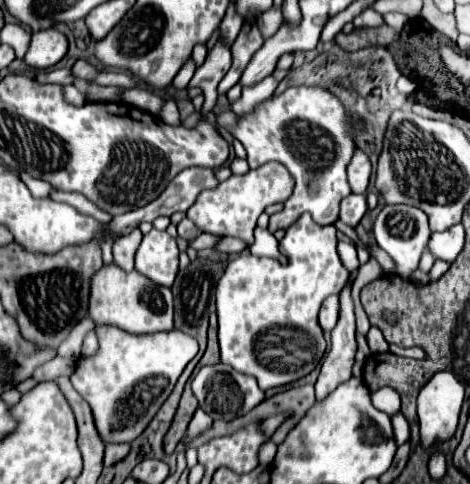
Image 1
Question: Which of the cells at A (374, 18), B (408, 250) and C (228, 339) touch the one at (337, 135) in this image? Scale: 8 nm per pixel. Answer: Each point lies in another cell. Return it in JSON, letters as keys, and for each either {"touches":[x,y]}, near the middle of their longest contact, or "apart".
{"A":"apart","B":"apart","C":{"touches":[312,218]}}

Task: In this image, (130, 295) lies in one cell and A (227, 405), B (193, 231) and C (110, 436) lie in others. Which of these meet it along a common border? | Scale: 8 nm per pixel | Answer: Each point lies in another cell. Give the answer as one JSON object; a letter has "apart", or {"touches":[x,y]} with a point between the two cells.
{"A":"apart","B":"apart","C":{"touches":[133,333]}}

